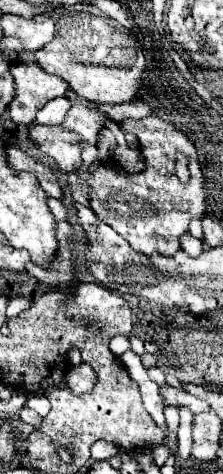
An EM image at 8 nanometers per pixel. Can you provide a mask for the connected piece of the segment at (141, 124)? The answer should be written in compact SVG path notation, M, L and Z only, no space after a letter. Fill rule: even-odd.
M76 104L68 110L62 126L80 134L82 144L82 166L80 166L80 178L90 188L88 194L88 206L94 210L94 214L104 220L108 226L112 226L128 244L142 252L142 254L168 254L172 256L178 252L178 238L182 232L188 230L190 218L202 218L206 214L206 198L202 190L202 170L198 164L196 148L188 138L182 138L182 132L176 130L170 122L164 122L156 116L148 116L142 120L128 120L122 126L136 134L140 140L140 150L144 156L146 168L138 174L126 172L122 166L118 166L112 160L102 160L98 156L96 148L96 121L97 136L103 128L107 117L97 106L93 109L84 108L82 104ZM176 152L184 152L188 158L190 168L190 180L180 182L180 178L174 172Z

